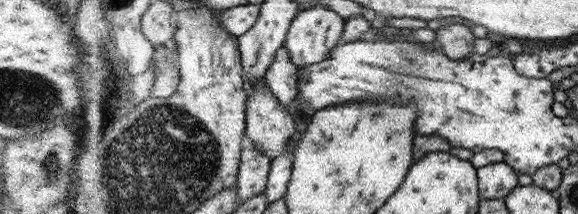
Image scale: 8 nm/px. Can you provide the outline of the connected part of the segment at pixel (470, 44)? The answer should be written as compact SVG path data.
M454 23L437 27L436 41L441 52L451 59L462 59L475 51L475 39L472 28L464 24Z

